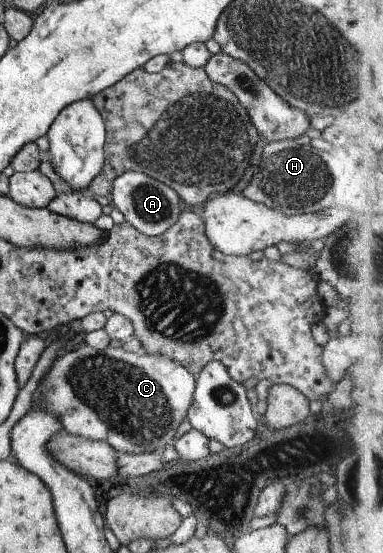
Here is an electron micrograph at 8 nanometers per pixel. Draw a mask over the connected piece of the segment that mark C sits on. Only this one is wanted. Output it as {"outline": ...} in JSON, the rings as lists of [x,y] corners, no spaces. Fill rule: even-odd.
{"outline":[[[83,344],[72,351],[58,352],[50,368],[44,373],[36,390],[33,392],[30,407],[35,408],[37,405],[41,410],[55,416],[59,425],[62,427],[62,431],[68,434],[79,436],[83,439],[107,442],[117,453],[148,454],[159,447],[164,449],[165,445],[171,445],[173,443],[173,435],[175,435],[179,423],[183,421],[183,417],[186,416],[187,410],[191,405],[194,381],[195,376],[189,373],[178,361],[172,360],[170,357],[159,355],[150,356],[149,354],[140,355],[139,353],[127,352],[120,347],[111,347],[111,345],[97,349],[95,347],[92,348],[90,345]]]}

